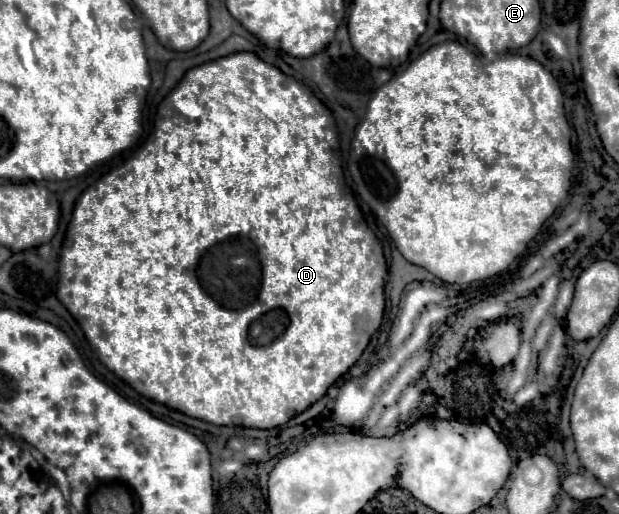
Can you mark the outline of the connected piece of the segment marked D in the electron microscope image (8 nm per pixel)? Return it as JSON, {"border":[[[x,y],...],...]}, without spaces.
{"border":[[[235,52],[223,58],[217,58],[213,62],[201,64],[191,68],[183,80],[177,84],[177,88],[173,90],[173,96],[169,94],[157,108],[157,116],[155,116],[155,130],[149,136],[149,140],[129,158],[125,160],[121,166],[111,169],[105,176],[101,177],[93,186],[89,186],[81,198],[75,204],[73,210],[73,218],[71,218],[71,230],[65,236],[65,246],[61,248],[61,256],[59,256],[59,286],[57,286],[57,298],[65,304],[65,308],[73,314],[73,318],[81,324],[93,352],[97,354],[97,358],[111,370],[115,372],[121,380],[125,380],[129,386],[133,386],[141,396],[151,398],[155,402],[167,404],[169,408],[175,408],[191,418],[197,420],[205,420],[217,426],[245,426],[245,428],[275,428],[275,426],[283,426],[287,420],[291,420],[293,416],[301,414],[303,410],[307,410],[311,404],[315,404],[319,398],[325,396],[327,388],[339,378],[343,376],[355,362],[357,358],[363,354],[363,350],[369,344],[369,338],[375,334],[375,330],[381,324],[383,318],[383,308],[385,308],[385,274],[387,274],[387,262],[383,256],[383,248],[379,244],[379,240],[375,238],[375,234],[367,228],[365,220],[362,216],[359,206],[355,204],[351,192],[347,190],[349,186],[345,184],[343,175],[340,153],[339,140],[337,139],[337,128],[333,126],[334,119],[330,110],[302,83],[283,74],[277,66],[267,64],[265,60],[261,60],[257,54],[253,52]]]}

